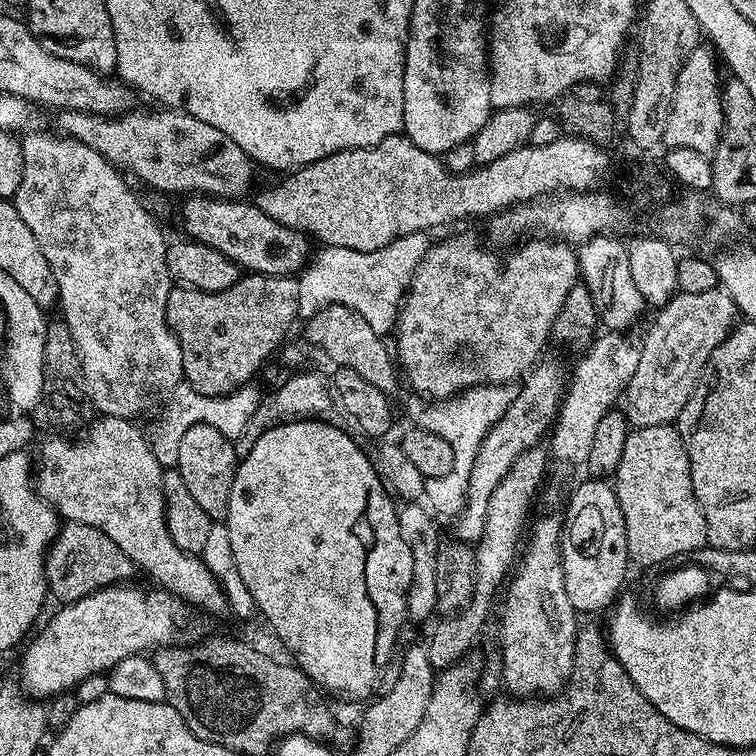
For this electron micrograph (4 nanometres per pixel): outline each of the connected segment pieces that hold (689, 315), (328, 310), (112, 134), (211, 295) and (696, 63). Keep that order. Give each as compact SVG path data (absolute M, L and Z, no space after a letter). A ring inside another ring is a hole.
M719 286L706 290L706 294L677 291L657 312L660 313L649 326L644 344L639 345L638 370L634 370L634 378L628 383L626 404L628 400L632 409L627 409L626 415L632 428L675 422L690 394L694 394L710 354L738 324L736 303Z
M326 305L308 318L304 325L306 325L305 338L314 347L321 348L333 360L331 363L335 367L354 370L354 374L362 374L366 382L378 386L382 394L386 394L389 398L395 397L395 392L400 388L401 377L398 375L398 366L394 361L393 353L389 345L388 348L384 345L385 337L375 333L373 327L366 322L365 318L362 318L361 314L343 305Z
M129 110L122 116L110 117L61 111L55 127L63 135L96 150L129 177L137 176L142 183L160 192L184 192L218 200L235 200L247 197L247 192L253 191L252 179L257 169L234 138L226 138L222 130L183 110L136 111Z
M241 275L230 290L203 292L183 286L173 286L166 298L166 322L178 338L182 350L183 379L198 394L229 396L249 383L256 371L269 363L272 351L285 343L284 335L300 316L298 304L299 282L296 276Z
M697 46L686 58L678 74L674 98L666 118L663 143L665 149L685 148L705 154L715 152L724 125L724 97L719 67L721 65L715 51L708 46Z

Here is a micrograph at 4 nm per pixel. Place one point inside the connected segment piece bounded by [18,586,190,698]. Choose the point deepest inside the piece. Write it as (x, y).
(83, 639)

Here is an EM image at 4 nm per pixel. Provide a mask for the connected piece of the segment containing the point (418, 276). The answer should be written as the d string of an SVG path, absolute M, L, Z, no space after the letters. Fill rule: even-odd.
M528 238L519 246L505 251L508 252L505 256L499 256L498 253L491 252L491 250L496 250L491 247L488 248L483 248L482 245L475 244L472 240L444 240L441 244L436 244L432 249L427 249L423 253L420 265L418 265L412 280L408 284L396 316L394 327L396 348L394 344L394 352L398 357L398 364L403 375L406 380L406 375L408 375L408 380L412 383L413 390L416 391L413 393L417 397L439 402L448 400L451 396L459 396L461 392L466 391L468 388L511 385L513 382L519 381L541 359L542 353L540 351L547 344L550 344L554 318L558 318L558 310L562 310L562 302L566 302L566 294L577 284L580 275L580 263L576 260L573 245L563 243L555 238Z

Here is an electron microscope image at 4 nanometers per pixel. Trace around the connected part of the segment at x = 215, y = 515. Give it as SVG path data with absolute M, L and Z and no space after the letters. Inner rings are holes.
M198 424L191 426L178 447L178 458L175 468L182 474L182 482L186 482L186 490L194 497L194 502L206 510L206 514L214 522L220 522L228 515L228 499L230 486L236 477L236 465L233 441L220 434L212 425Z

